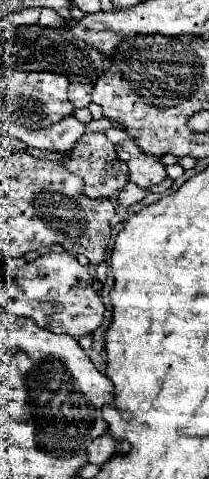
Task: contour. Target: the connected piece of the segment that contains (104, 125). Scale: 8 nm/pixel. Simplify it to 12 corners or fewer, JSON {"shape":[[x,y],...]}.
{"shape":[[102,117],[92,120],[86,127],[86,133],[104,132],[108,129],[121,129]]}

